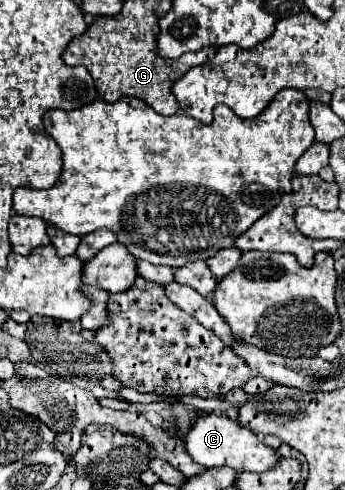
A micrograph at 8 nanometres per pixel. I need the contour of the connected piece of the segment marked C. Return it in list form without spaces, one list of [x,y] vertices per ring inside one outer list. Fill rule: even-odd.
[[[201,414],[195,418],[191,428],[187,430],[183,438],[183,448],[187,454],[201,466],[213,468],[213,466],[229,466],[237,472],[249,470],[249,472],[265,472],[269,470],[277,460],[277,450],[265,446],[251,430],[241,428],[235,420],[227,418],[225,414]]]

